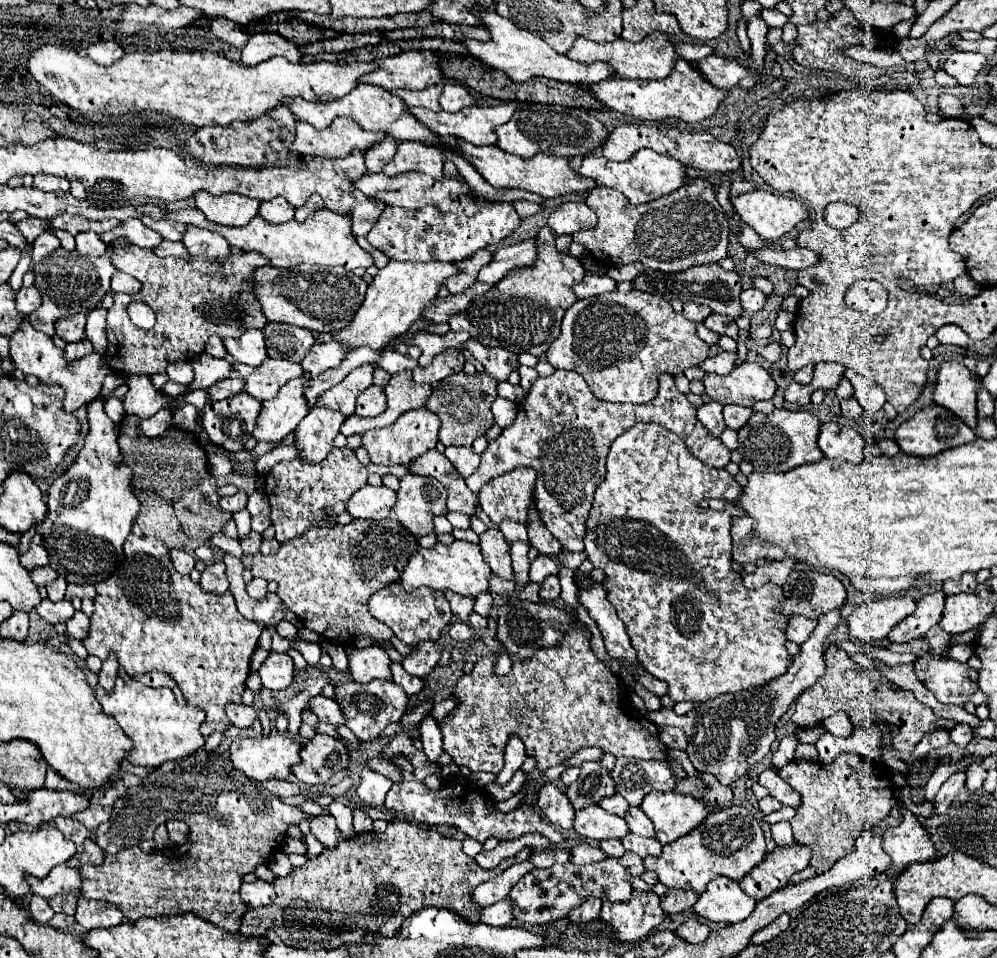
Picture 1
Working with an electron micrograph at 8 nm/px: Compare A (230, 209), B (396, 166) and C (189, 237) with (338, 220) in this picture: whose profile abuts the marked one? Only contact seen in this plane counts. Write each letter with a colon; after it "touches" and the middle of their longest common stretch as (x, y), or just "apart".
A: touches (232, 225)
B: apart
C: touches (211, 231)

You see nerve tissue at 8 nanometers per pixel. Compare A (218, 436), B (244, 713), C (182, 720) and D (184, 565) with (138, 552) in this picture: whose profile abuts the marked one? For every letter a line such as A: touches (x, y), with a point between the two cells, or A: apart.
A: apart
B: touches (227, 714)
C: touches (204, 718)
D: touches (175, 567)

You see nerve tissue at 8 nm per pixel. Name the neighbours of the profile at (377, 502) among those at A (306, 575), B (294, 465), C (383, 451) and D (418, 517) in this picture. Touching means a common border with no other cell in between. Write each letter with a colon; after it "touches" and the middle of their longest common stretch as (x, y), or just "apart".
A: touches (372, 520)
B: touches (351, 496)
C: apart
D: touches (393, 504)

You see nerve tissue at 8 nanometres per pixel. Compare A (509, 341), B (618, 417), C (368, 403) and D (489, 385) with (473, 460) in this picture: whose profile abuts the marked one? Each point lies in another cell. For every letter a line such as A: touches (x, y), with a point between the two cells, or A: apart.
A: apart
B: touches (476, 469)
C: apart
D: touches (459, 446)

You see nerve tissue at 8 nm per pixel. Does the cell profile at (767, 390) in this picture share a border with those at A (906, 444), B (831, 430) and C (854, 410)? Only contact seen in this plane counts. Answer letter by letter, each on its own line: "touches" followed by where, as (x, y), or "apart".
A: apart
B: apart
C: apart

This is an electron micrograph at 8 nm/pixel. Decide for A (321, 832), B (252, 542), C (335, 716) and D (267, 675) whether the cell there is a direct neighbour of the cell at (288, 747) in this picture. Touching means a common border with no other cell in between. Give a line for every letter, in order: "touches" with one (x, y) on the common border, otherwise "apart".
A: apart
B: apart
C: apart
D: apart

